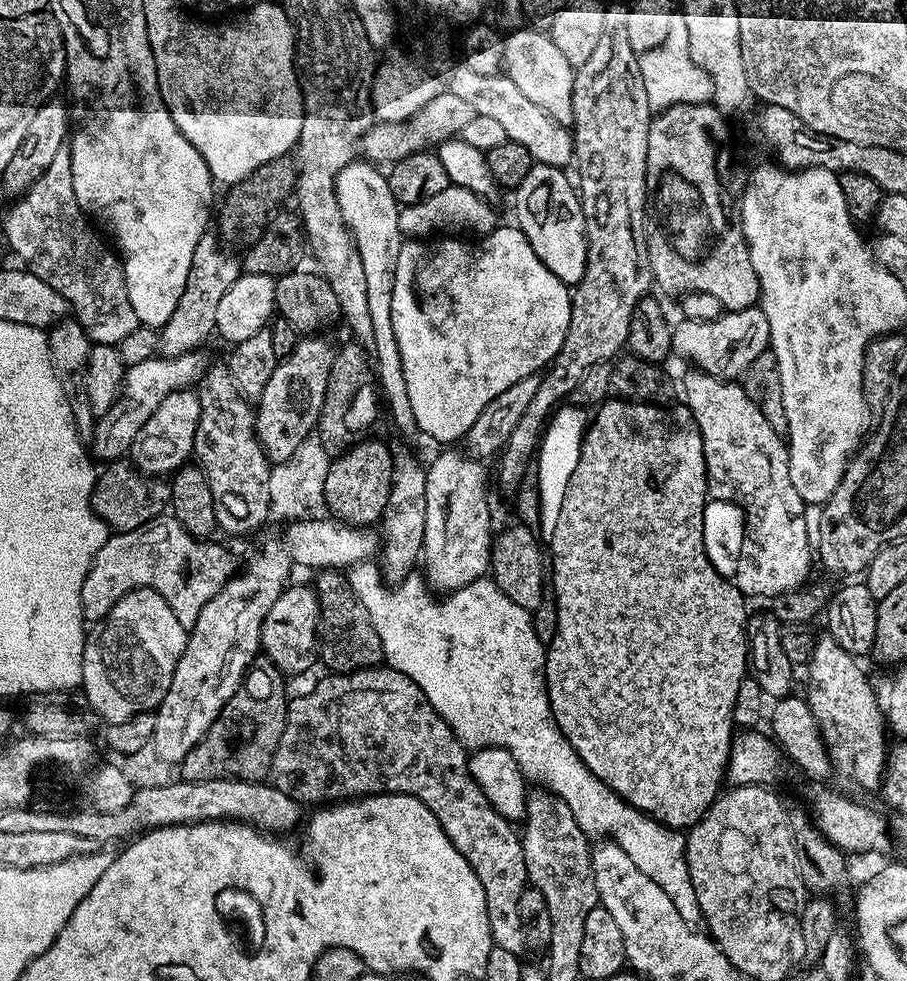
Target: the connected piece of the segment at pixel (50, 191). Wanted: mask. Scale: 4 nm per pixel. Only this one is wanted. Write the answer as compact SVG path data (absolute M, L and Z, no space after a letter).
M60 151L54 157L54 162L50 162L50 170L46 170L46 174L42 174L42 178L32 183L28 191L13 204L16 205L4 216L4 232L8 235L9 246L24 259L23 267L38 278L42 278L42 282L46 282L54 290L58 290L62 298L66 298L71 315L86 330L88 339L93 344L119 346L128 334L133 333L141 325L141 322L138 314L134 314L134 306L130 306L130 294L126 290L121 257L100 241L99 234L95 232L97 229L78 206L78 198L74 198L74 178L67 151Z

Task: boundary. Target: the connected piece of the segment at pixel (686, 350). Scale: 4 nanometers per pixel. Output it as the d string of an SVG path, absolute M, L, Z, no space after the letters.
M758 306L743 308L737 312L725 311L717 320L681 319L679 323L680 325L676 324L672 329L672 352L684 360L689 360L693 369L706 372L710 376L735 381L744 371L747 373L751 369L758 354L767 352L770 348L770 322L766 322L766 314Z

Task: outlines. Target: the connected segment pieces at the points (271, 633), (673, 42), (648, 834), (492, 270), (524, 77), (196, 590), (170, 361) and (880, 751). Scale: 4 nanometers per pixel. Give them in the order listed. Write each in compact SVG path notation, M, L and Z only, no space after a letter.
M293 583L285 587L284 593L270 606L262 622L260 647L263 655L285 677L291 678L304 672L318 660L318 637L316 631L320 625L320 607L315 587Z
M673 11L670 35L654 50L639 55L642 82L646 82L646 98L654 110L672 108L675 104L706 104L712 100L712 80L696 65L690 54L690 34L683 11Z
M371 559L364 560L360 564L355 564L347 569L348 584L358 594L358 602L362 602L362 606L366 606L366 614L370 614L370 622L374 626L374 630L378 630L378 638L382 642L382 650L384 651L384 660L387 667L398 670L402 674L406 674L406 678L410 678L418 686L418 690L422 690L422 694L426 694L428 704L434 706L434 710L443 720L448 723L454 730L454 734L460 739L461 744L468 750L479 750L482 748L504 748L514 758L514 762L518 762L518 766L524 771L525 777L529 781L535 782L537 785L543 786L548 791L558 794L558 798L562 798L562 802L566 802L566 806L570 806L570 811L574 814L574 818L578 822L578 826L584 832L588 833L592 838L607 838L611 843L616 844L622 850L626 850L626 854L630 854L630 862L634 862L634 866L638 866L638 870L642 870L642 874L646 874L646 878L650 878L654 882L658 882L658 886L662 886L662 890L666 890L666 894L674 902L674 906L678 906L678 914L682 914L682 918L686 923L693 926L701 923L700 907L698 906L698 894L694 894L694 882L690 882L690 870L688 863L684 857L684 841L685 833L680 830L672 831L653 820L650 816L645 816L643 812L632 808L619 796L614 789L606 786L594 773L582 762L582 758L578 758L578 754L574 750L574 746L570 746L570 742L562 734L562 730L556 724L556 719L552 713L550 706L550 698L548 697L548 687L544 681L544 657L546 655L546 645L540 641L538 634L534 634L534 626L532 625L533 613L527 608L518 606L518 602L514 602L510 598L506 598L506 594L502 594L502 590L496 581L491 578L481 578L475 580L472 584L468 584L458 591L445 595L444 600L439 604L435 600L433 589L429 588L423 575L413 574L408 576L395 586L389 586L379 567Z
M497 226L479 242L463 244L460 238L436 238L425 242L420 238L412 238L401 243L398 254L398 266L394 274L394 306L392 321L394 322L394 338L398 338L398 354L402 358L402 370L406 378L406 394L410 394L410 410L414 410L417 429L436 440L456 440L467 437L470 426L478 422L478 414L502 394L502 390L510 390L514 382L522 382L522 378L537 375L547 369L558 354L562 342L566 338L566 330L570 326L570 310L572 297L569 285L564 284L534 254L530 242L520 233L519 227L503 228Z
M522 28L503 37L504 59L502 72L534 102L534 106L542 106L550 118L554 118L565 126L572 123L572 91L574 90L575 71L566 62L564 55L554 46L547 31L534 32L530 28Z
M171 514L157 516L155 520L143 524L138 530L109 535L102 550L98 550L92 560L90 570L86 574L86 582L82 582L80 597L85 621L103 620L104 615L127 592L132 592L136 588L153 588L155 592L162 594L162 598L166 598L180 625L186 630L192 629L194 622L198 622L198 614L202 614L202 606L206 606L206 602L210 602L210 598L214 598L214 594L218 594L218 590L222 590L222 586L226 586L226 582L232 579L237 571L231 554L222 545L211 544L212 542L208 538L192 536Z
M203 351L187 352L181 356L163 357L155 355L151 360L127 366L124 373L124 389L122 395L95 421L94 431L90 437L90 452L97 461L111 462L125 459L131 453L134 438L150 420L150 414L158 410L158 406L170 394L191 389L200 377L208 371L209 361L204 361Z
M821 635L815 641L812 657L806 664L808 670L808 692L806 699L814 718L820 723L820 736L824 739L824 744L828 748L828 758L833 769L836 768L852 784L857 784L860 788L879 789L884 782L884 769L888 766L888 749L890 739L884 733L886 729L886 712L882 707L882 700L876 697L876 692L872 689L872 684L868 681L868 676L864 673L864 668L859 659L850 655L834 638L830 635Z

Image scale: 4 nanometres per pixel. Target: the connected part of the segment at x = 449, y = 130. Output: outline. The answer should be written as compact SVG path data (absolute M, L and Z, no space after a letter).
M451 90L439 91L422 109L400 124L385 120L373 123L367 134L361 137L361 155L369 162L390 166L401 158L427 148L438 146L452 137L461 135L476 116L474 108Z

